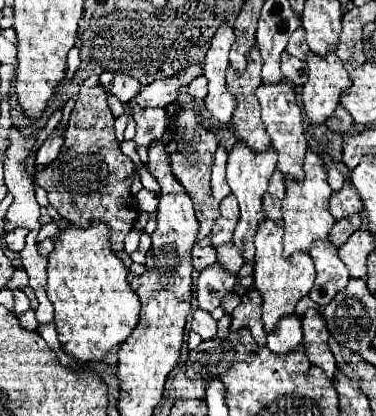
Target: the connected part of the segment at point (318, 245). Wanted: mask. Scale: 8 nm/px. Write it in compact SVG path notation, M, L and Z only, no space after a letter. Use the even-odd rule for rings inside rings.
M318 239L316 243L312 243L308 255L314 259L316 265L316 281L308 297L320 307L324 307L334 299L336 291L346 287L350 275L346 265L338 257L338 249L326 239Z

